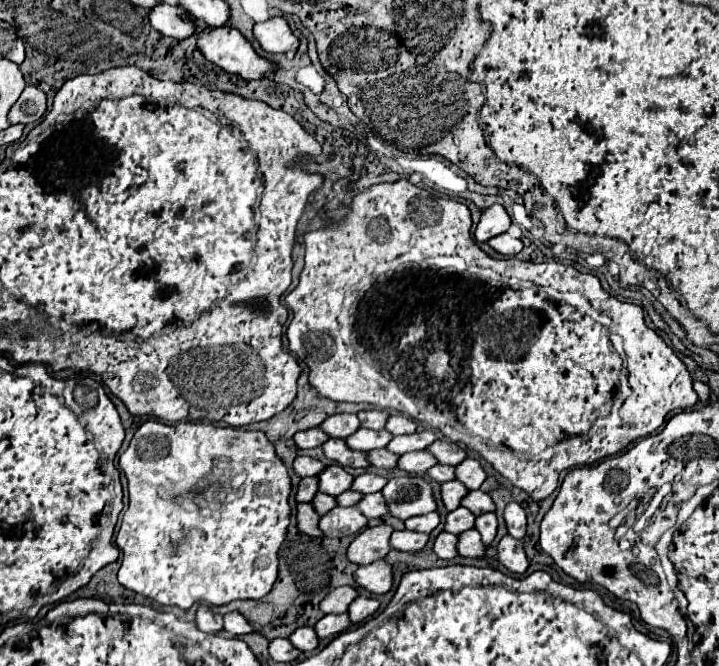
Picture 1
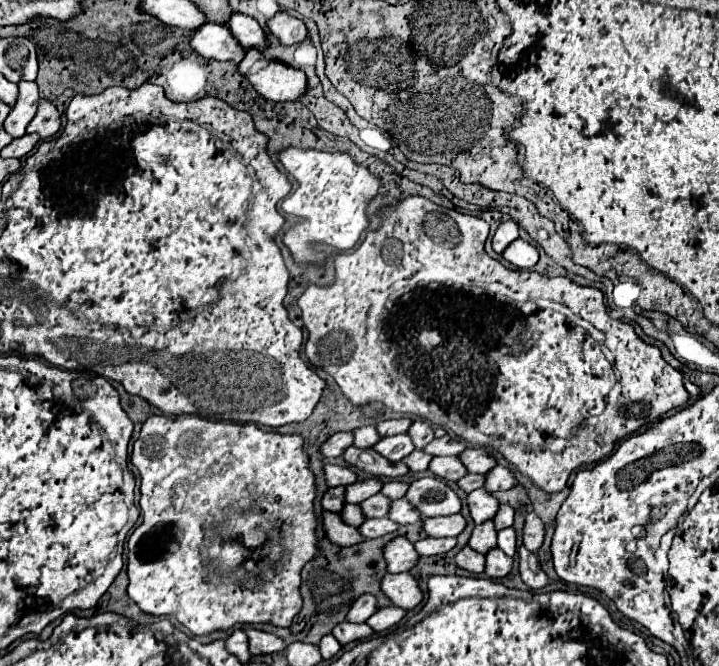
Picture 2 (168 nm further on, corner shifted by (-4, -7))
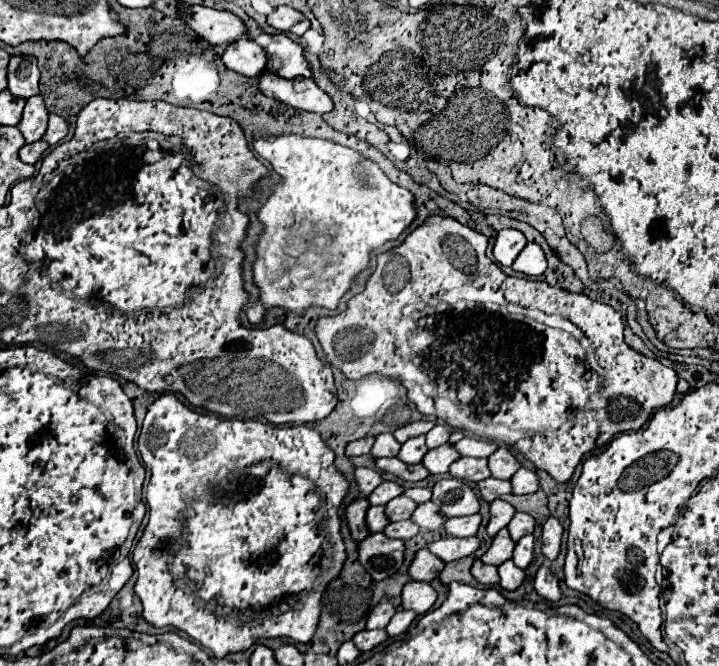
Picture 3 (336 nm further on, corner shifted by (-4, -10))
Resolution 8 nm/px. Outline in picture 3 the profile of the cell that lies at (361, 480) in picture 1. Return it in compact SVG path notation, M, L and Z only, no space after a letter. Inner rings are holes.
M408 488L408 490L404 490L404 496L408 496L408 498L412 498L414 502L428 502L430 500L430 490L426 490L426 488Z

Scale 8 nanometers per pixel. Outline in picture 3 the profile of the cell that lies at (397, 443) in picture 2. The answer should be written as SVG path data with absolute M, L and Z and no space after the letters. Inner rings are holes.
M414 436L414 438L408 438L400 446L400 452L396 454L396 458L402 460L404 464L418 464L426 452L428 452L428 448L424 442L424 436Z

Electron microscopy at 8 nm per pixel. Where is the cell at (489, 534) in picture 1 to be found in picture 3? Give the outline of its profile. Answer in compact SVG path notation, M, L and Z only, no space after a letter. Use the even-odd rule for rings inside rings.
M526 534L514 546L514 552L512 552L514 564L518 568L526 568L530 564L530 560L532 560L532 552L534 552L534 538L530 534Z

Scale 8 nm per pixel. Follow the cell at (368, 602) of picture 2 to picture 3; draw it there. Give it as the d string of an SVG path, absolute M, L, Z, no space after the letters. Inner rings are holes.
M382 600L380 604L376 604L376 606L370 610L370 614L368 614L368 618L366 618L366 628L368 628L368 630L372 630L372 628L384 628L394 612L396 612L394 606L392 606L388 600Z

